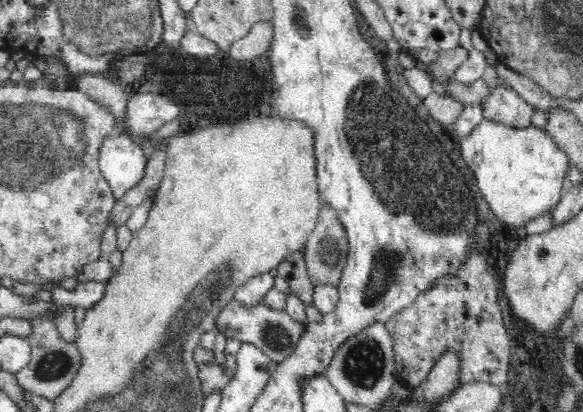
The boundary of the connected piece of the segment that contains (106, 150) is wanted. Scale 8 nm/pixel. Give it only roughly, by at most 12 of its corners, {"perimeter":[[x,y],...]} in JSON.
{"perimeter":[[104,136],[99,170],[116,200],[144,180],[140,141]]}

